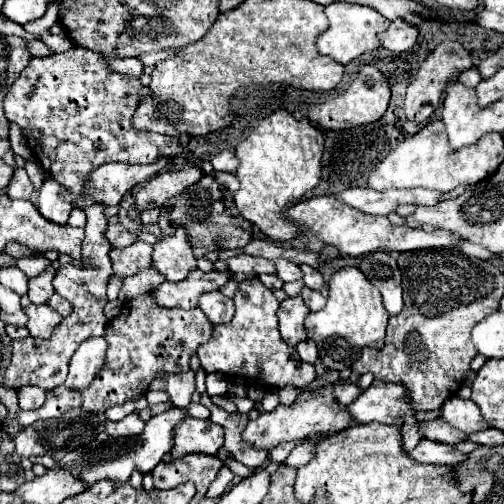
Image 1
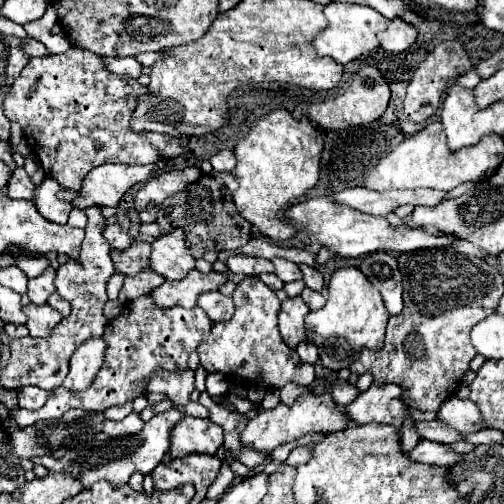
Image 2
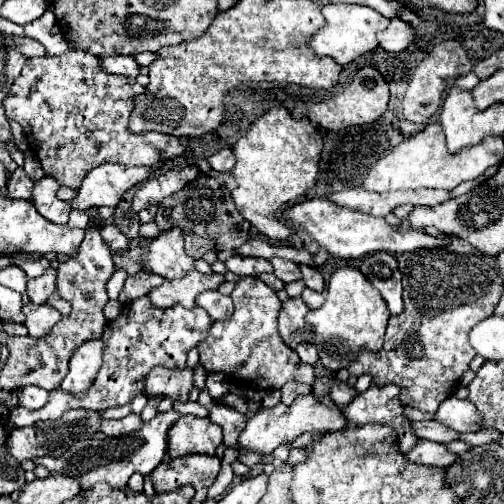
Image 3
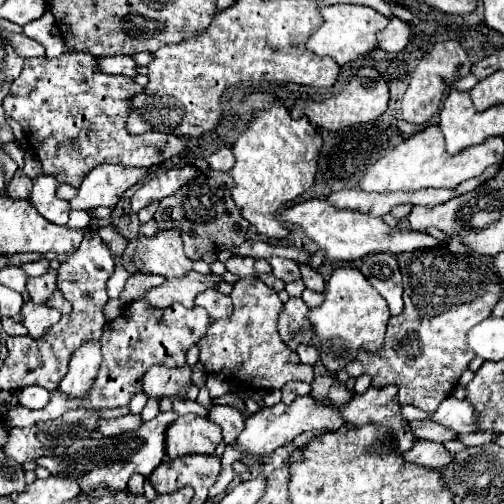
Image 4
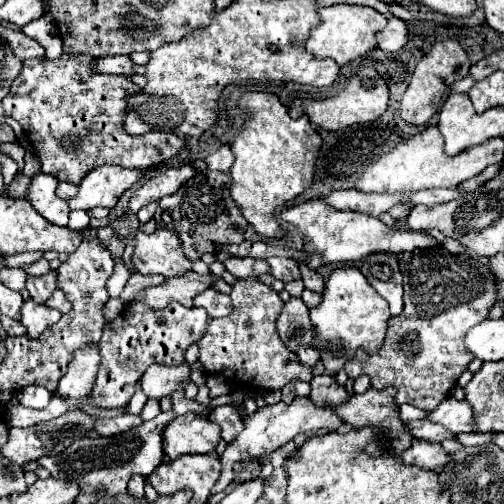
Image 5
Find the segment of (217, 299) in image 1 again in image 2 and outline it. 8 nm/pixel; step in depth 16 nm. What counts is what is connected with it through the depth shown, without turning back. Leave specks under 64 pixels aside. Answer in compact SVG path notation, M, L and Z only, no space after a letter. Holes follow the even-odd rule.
M218 290L212 292L204 292L198 298L198 306L206 310L206 314L210 316L212 322L222 322L222 320L230 320L232 312L234 312L234 304L228 296L220 294Z

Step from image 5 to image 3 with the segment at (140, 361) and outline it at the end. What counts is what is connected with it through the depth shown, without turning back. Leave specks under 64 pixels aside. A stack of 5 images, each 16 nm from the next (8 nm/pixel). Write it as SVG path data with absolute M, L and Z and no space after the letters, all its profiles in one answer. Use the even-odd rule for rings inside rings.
M146 298L132 300L124 304L120 316L106 324L102 342L104 342L104 362L98 370L98 376L82 398L74 398L66 392L54 390L50 394L48 406L40 410L26 410L22 406L16 406L10 410L8 420L14 426L32 426L38 420L56 420L70 408L88 408L88 410L104 410L114 406L128 404L136 394L144 390L144 376L152 366L166 366L166 368L184 368L186 366L186 354L190 348L194 348L200 340L208 336L210 328L210 316L204 312L204 308L194 306L192 310L174 304L170 308L154 308Z

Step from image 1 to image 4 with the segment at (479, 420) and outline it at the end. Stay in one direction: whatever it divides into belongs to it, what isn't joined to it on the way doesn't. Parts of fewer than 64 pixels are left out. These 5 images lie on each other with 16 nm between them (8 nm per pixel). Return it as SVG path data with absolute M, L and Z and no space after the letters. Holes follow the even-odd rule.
M448 396L446 400L442 400L438 410L430 414L430 420L446 426L456 434L476 430L474 408L466 400L456 400L454 396Z

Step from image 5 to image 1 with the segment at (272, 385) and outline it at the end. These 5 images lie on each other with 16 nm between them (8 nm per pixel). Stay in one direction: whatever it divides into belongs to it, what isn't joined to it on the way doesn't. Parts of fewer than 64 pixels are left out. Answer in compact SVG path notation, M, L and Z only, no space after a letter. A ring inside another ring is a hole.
M258 278L240 282L234 294L236 314L228 324L216 324L208 342L198 348L200 364L206 372L222 372L226 376L240 376L254 380L264 388L284 388L286 384L308 386L314 378L314 366L296 356L296 350L288 346L278 332L278 298Z

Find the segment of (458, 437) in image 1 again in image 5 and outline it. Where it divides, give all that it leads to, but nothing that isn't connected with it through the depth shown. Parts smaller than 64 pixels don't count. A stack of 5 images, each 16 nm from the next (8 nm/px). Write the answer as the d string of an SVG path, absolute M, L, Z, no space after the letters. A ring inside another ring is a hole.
M412 420L412 422L408 422L408 430L410 430L410 434L414 438L426 440L426 442L442 442L442 440L454 436L452 432L444 430L438 424L432 424L428 420Z

